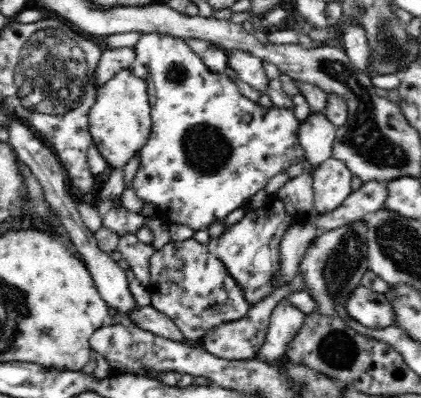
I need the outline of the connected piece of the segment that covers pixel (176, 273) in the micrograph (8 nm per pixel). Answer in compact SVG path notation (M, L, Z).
M195 237L168 242L154 253L150 265L150 280L146 288L151 294L151 304L170 317L187 341L201 339L209 329L215 329L221 323L243 319L251 307L225 265Z

